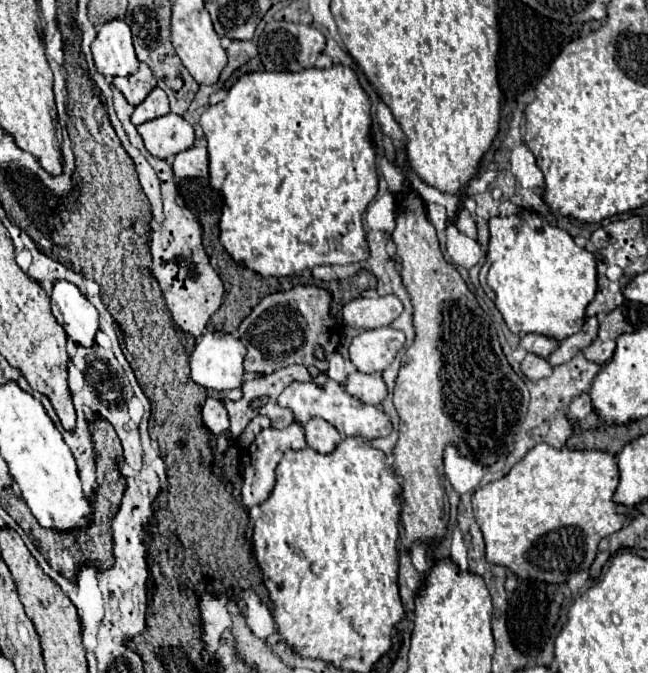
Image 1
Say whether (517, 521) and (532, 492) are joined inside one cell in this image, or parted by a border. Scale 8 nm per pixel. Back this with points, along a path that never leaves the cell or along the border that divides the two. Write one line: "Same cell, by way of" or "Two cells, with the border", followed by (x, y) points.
Same cell, by way of (537, 510), (541, 499)

